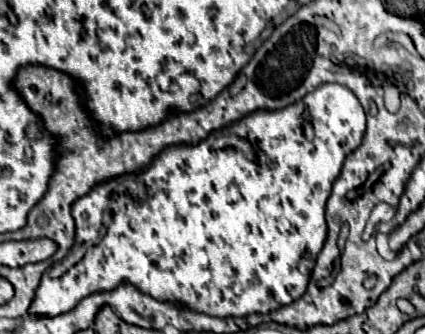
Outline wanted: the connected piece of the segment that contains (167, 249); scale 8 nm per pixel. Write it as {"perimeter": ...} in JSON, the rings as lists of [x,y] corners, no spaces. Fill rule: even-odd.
{"perimeter":[[[322,84],[318,86],[314,92],[310,92],[302,102],[280,110],[280,120],[278,120],[278,146],[266,146],[266,144],[258,144],[256,150],[256,162],[248,160],[240,150],[236,148],[216,148],[216,136],[204,140],[198,146],[178,146],[178,148],[166,148],[166,152],[162,152],[160,156],[156,156],[156,160],[150,164],[150,168],[142,174],[134,174],[134,176],[120,176],[118,180],[110,180],[106,184],[100,184],[98,188],[94,188],[94,192],[90,192],[88,196],[76,200],[72,204],[72,216],[76,222],[76,240],[70,248],[68,256],[64,260],[60,260],[58,264],[52,264],[44,276],[42,282],[38,286],[38,296],[34,298],[34,304],[30,306],[30,312],[34,314],[44,314],[44,316],[58,316],[62,312],[68,312],[70,308],[74,308],[84,296],[92,294],[92,292],[100,292],[100,290],[112,290],[122,282],[130,282],[134,286],[138,286],[142,292],[150,294],[156,300],[168,300],[168,302],[178,302],[186,308],[210,314],[210,316],[246,316],[252,312],[258,314],[266,314],[266,312],[274,312],[294,300],[298,300],[304,292],[306,292],[306,284],[310,280],[310,272],[314,268],[316,256],[324,246],[326,240],[326,220],[324,220],[324,208],[326,208],[326,200],[330,196],[330,188],[334,184],[334,180],[338,178],[342,164],[346,160],[346,156],[356,150],[364,138],[364,130],[366,130],[366,114],[358,102],[358,98],[354,96],[352,90],[348,90],[346,86],[340,84]],[[304,110],[310,112],[312,118],[312,126],[314,126],[314,140],[308,140],[304,136]]]}

